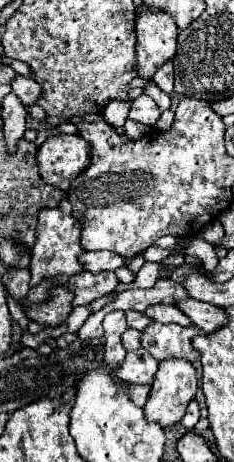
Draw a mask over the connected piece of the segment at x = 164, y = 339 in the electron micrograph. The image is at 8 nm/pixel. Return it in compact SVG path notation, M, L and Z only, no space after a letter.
M152 323L144 329L142 335L142 347L156 359L184 359L194 363L198 353L192 347L192 339L196 335L202 335L202 329L198 327L180 327L180 325L162 325Z

